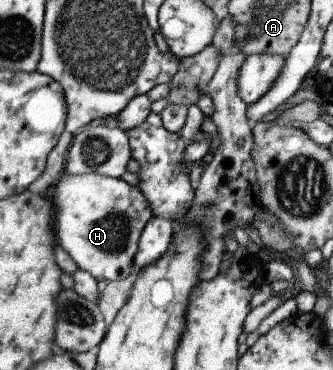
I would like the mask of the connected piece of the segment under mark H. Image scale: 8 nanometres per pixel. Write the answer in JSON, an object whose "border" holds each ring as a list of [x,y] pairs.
{"border":[[[94,172],[84,175],[66,175],[64,179],[60,178],[60,182],[56,185],[54,189],[54,207],[56,207],[56,213],[53,211],[53,228],[56,229],[55,235],[60,239],[60,247],[64,247],[68,251],[68,255],[76,262],[80,270],[87,271],[92,277],[95,277],[97,281],[104,279],[104,281],[111,282],[112,280],[118,281],[123,280],[125,277],[130,275],[133,269],[133,263],[135,260],[135,255],[137,252],[137,245],[139,242],[140,234],[144,229],[148,220],[153,216],[152,208],[149,206],[149,201],[145,198],[142,190],[138,186],[133,186],[132,184],[126,183],[122,178],[111,178],[108,176],[101,176]]]}

